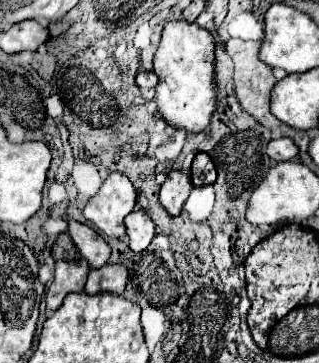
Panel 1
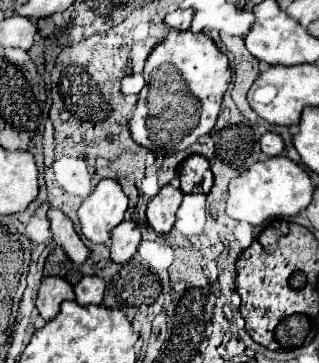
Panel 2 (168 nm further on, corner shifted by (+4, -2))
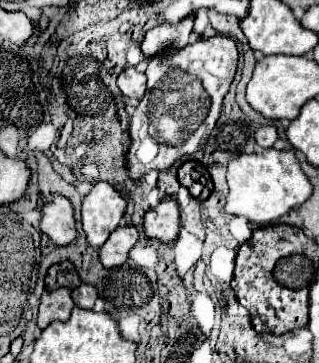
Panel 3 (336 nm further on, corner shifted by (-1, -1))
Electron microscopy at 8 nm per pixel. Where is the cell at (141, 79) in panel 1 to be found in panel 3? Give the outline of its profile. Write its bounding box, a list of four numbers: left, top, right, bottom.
[117,68,147,100]

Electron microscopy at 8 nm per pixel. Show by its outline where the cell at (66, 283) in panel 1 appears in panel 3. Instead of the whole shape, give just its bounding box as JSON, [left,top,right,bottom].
[37,288,75,330]

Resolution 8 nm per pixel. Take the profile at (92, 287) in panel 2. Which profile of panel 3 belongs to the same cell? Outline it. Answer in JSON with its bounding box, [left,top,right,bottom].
[71,284,97,308]

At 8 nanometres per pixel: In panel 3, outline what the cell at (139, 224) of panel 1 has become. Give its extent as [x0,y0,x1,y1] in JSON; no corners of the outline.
[99,226,137,268]

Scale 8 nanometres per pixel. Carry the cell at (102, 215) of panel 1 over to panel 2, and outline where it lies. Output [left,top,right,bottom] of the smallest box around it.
[78,179,128,243]

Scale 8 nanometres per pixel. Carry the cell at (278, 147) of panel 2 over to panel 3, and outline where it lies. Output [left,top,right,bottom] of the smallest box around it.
[255,124,277,148]

